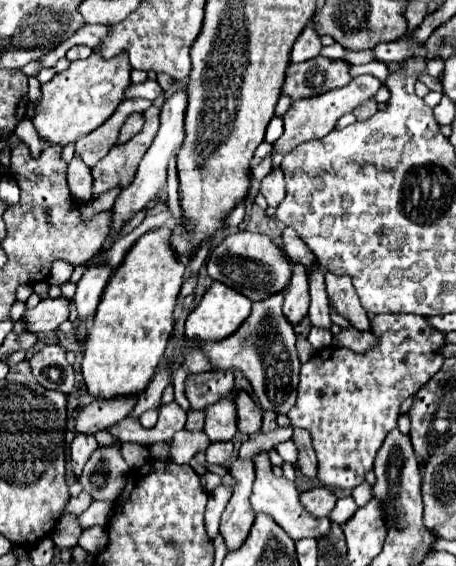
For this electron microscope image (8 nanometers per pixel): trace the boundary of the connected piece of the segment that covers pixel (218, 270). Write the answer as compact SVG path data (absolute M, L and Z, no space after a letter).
M236 232L224 238L222 244L218 244L210 252L206 266L208 266L208 274L214 280L242 292L252 302L264 300L266 296L284 290L290 284L290 274L292 274L290 272L292 268L280 246L266 234L254 234L254 232Z

